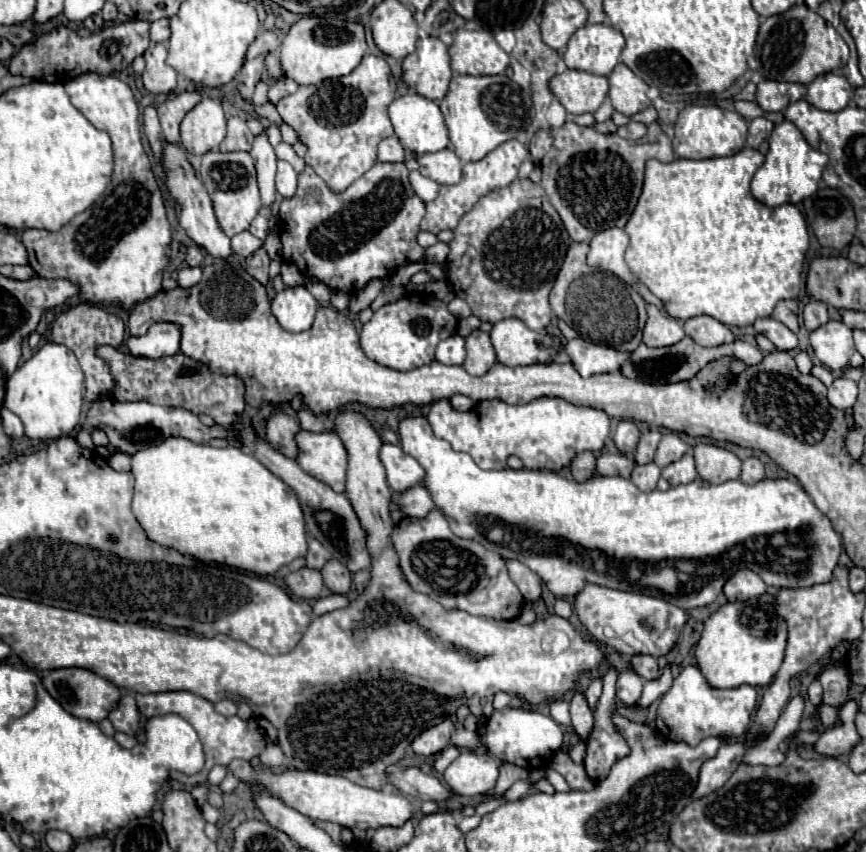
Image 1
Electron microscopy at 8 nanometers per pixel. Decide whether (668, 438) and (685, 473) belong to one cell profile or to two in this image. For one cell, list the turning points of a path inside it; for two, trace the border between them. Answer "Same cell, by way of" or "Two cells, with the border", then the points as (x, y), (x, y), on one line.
Two cells, with the border (662, 470), (665, 467), (667, 467), (667, 465), (670, 465), (672, 462), (678, 461), (681, 457), (683, 457), (685, 453), (691, 451)

